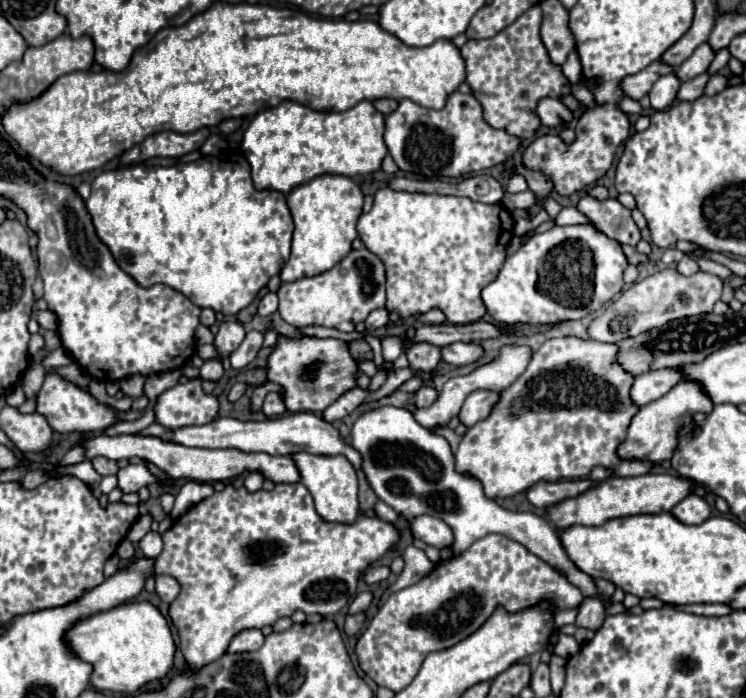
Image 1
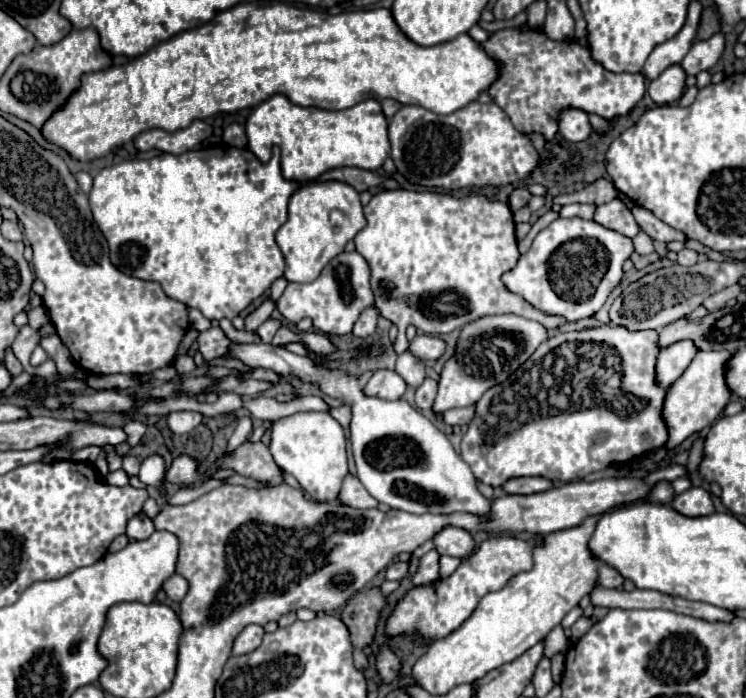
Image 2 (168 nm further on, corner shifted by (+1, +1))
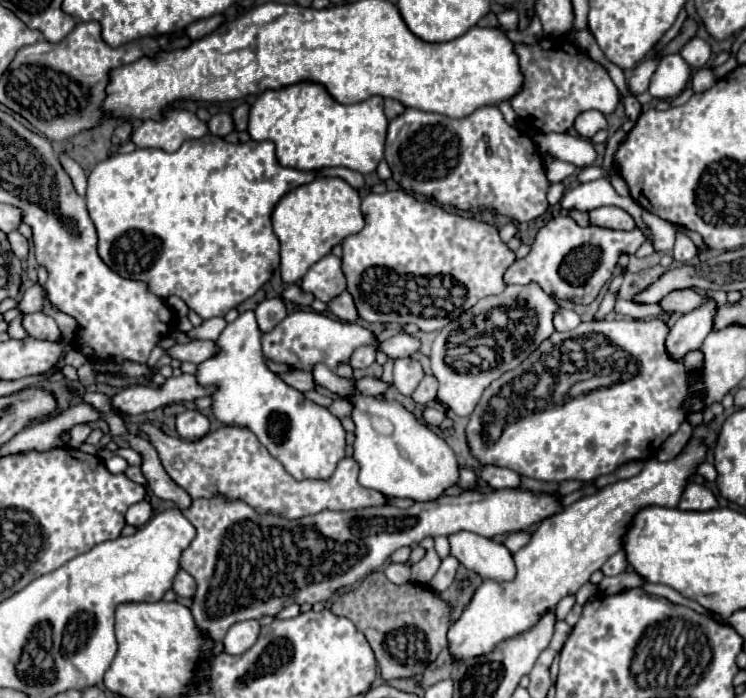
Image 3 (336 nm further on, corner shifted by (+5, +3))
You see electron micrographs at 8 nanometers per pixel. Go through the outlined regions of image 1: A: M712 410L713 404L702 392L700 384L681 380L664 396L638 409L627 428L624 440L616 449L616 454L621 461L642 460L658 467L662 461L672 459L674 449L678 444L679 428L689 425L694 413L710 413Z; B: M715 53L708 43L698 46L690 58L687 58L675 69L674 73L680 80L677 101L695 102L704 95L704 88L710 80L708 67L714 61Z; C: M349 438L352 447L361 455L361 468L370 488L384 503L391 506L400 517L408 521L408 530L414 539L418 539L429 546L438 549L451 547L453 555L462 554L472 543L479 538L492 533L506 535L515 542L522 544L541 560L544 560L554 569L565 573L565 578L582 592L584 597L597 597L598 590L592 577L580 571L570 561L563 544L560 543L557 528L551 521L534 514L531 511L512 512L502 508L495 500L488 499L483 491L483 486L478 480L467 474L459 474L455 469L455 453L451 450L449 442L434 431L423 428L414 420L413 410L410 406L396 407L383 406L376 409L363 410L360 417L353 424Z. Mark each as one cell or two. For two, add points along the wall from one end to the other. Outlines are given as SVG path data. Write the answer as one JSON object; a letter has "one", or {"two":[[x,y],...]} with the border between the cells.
{"A":"one","B":{"two":[[707,71],[693,77],[680,83]]},"C":{"two":[[408,521],[421,514],[439,517],[451,529],[453,535],[451,546]]}}

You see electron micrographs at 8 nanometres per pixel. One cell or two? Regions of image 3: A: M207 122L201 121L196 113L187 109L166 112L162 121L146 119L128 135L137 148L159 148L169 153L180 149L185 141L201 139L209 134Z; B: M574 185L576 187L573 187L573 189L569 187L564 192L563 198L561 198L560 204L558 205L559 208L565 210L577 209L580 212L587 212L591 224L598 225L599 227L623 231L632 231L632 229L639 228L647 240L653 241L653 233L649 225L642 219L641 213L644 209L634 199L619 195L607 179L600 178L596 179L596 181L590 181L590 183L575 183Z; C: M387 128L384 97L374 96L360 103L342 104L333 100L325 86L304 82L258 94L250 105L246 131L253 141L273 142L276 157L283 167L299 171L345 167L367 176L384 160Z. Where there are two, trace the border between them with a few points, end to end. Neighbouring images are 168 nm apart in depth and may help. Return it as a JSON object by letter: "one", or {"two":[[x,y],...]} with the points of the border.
{"A":"one","B":{"two":[[588,213],[597,206],[619,206],[630,216],[636,227]]},"C":"one"}

